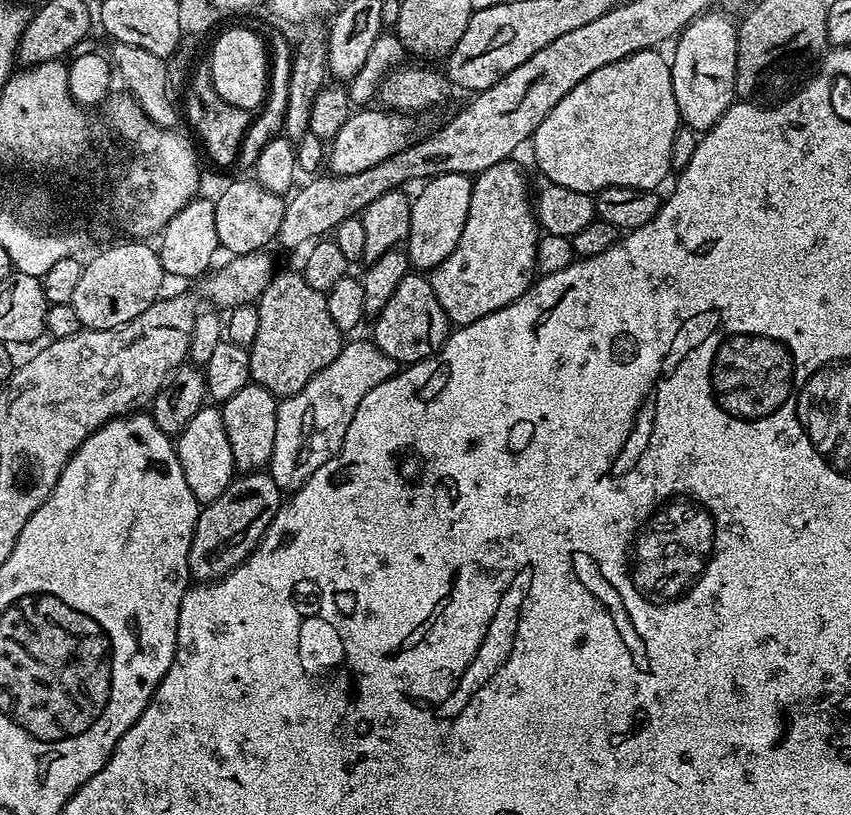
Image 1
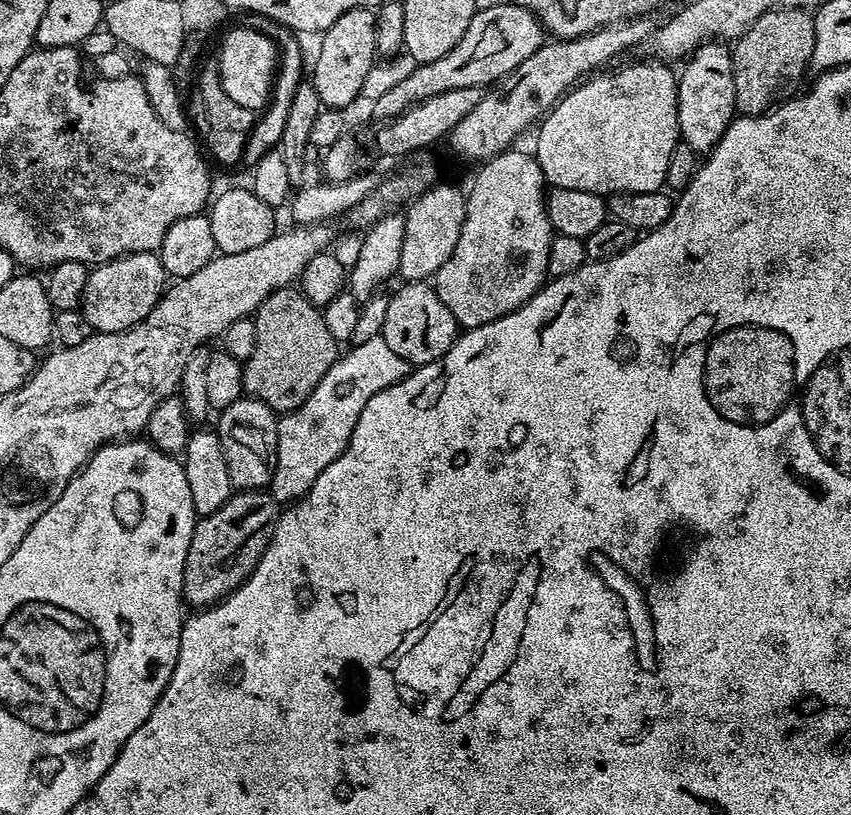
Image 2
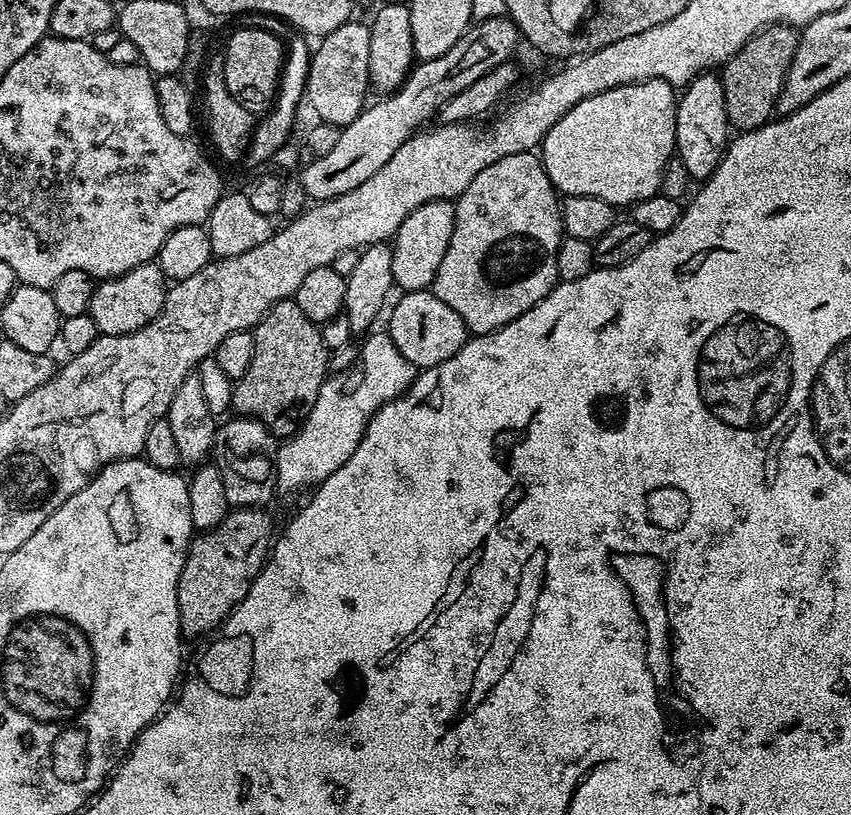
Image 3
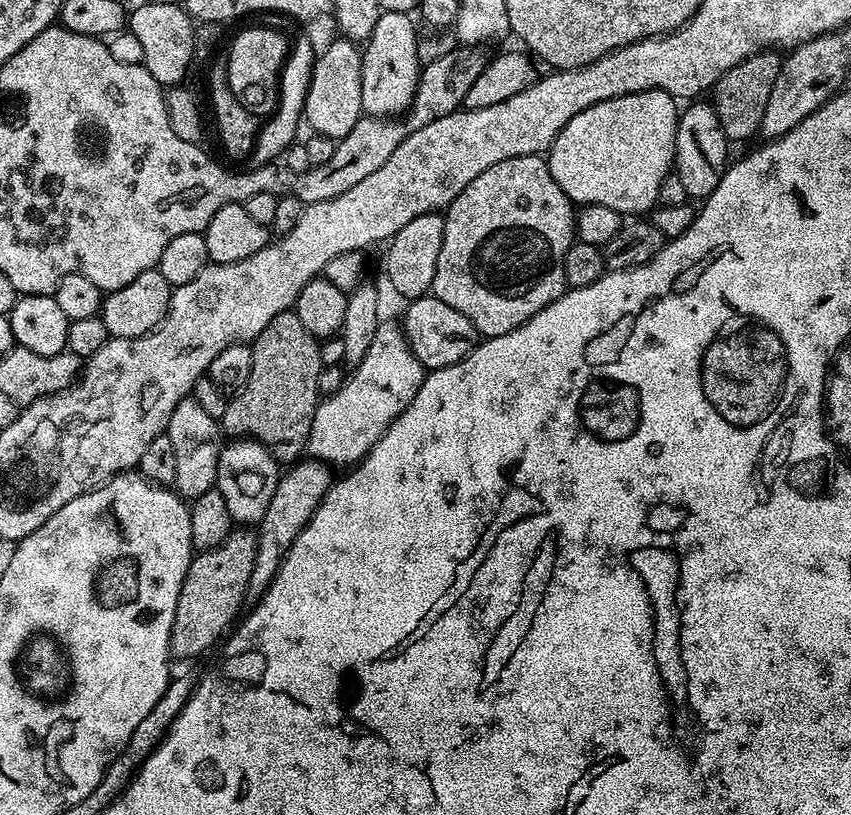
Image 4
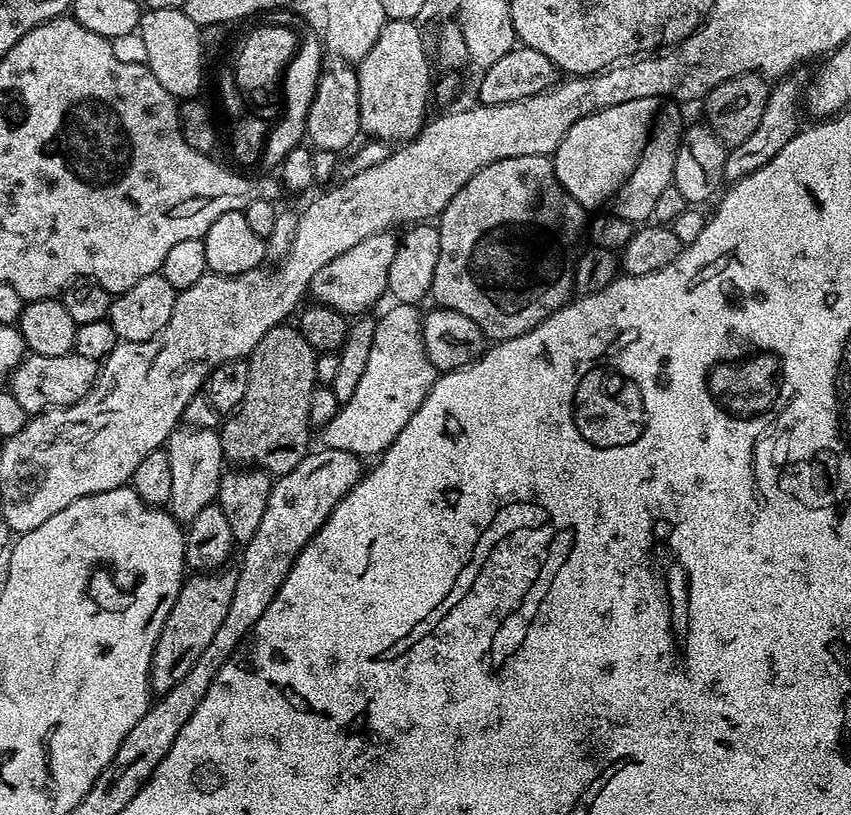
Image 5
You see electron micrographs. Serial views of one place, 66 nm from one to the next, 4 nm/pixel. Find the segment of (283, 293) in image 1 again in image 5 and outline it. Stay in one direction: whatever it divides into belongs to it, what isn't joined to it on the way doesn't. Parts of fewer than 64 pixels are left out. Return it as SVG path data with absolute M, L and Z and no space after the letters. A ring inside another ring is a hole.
M285 322L272 328L258 342L251 356L247 357L250 382L246 382L246 394L242 394L242 402L233 412L227 413L226 419L221 423L218 431L224 459L232 466L251 466L260 471L279 478L285 476L302 458L308 455L308 430L310 431L310 396L313 394L316 383L317 353L306 342L299 327Z

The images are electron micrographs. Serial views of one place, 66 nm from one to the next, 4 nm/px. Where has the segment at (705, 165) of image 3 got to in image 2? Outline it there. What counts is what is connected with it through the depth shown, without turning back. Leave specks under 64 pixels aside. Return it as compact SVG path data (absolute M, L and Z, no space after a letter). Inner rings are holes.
M705 42L683 61L682 67L676 85L680 140L689 144L695 153L707 154L720 141L722 134L726 134L737 115L732 54L723 43Z

